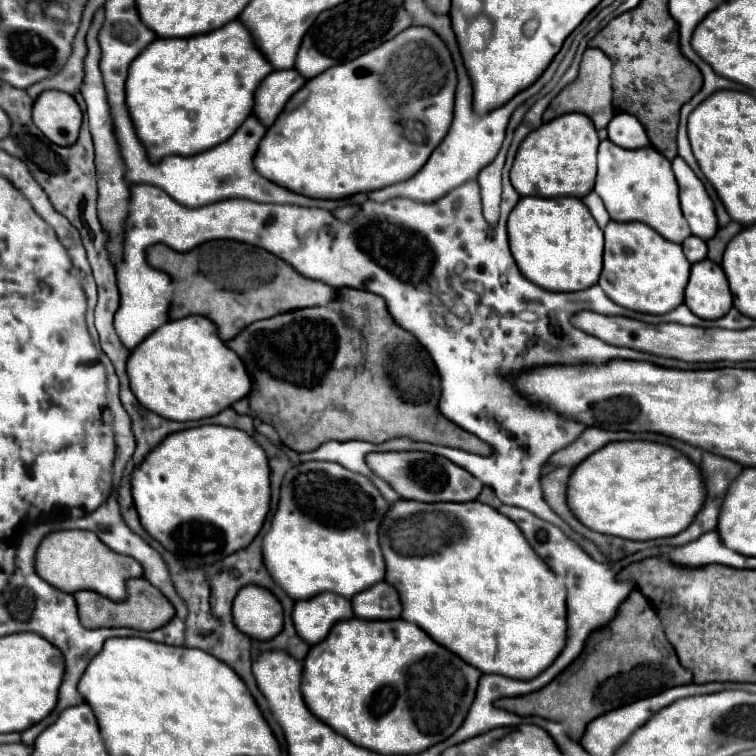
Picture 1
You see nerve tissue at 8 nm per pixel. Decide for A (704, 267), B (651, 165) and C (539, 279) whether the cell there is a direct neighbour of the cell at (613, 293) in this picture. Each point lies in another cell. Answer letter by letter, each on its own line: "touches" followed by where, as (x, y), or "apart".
A: touches (686, 283)
B: touches (648, 226)
C: touches (602, 256)

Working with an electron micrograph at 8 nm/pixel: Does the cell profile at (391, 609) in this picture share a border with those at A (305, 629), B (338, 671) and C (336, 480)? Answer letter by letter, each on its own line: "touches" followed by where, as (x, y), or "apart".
A: touches (352, 608)
B: touches (376, 619)
C: touches (366, 588)

